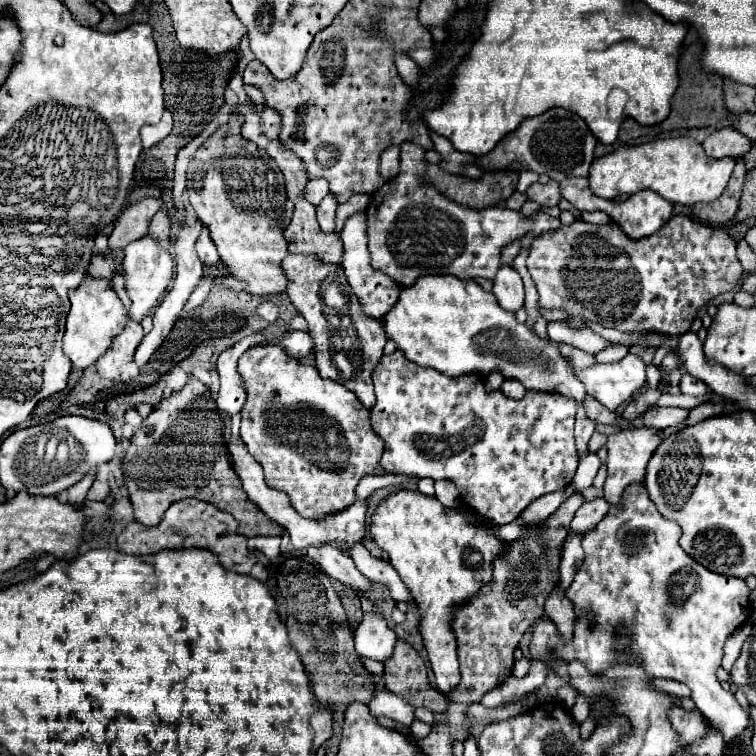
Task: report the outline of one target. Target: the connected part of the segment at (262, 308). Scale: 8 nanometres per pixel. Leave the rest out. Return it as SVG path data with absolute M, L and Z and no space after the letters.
M264 302L264 304L258 306L258 314L264 320L268 320L268 322L276 322L278 320L278 314L280 314L280 308L276 304L272 304L272 302Z

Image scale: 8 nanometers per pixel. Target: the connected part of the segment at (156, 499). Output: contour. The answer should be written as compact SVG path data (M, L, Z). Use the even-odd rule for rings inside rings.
M190 378L180 392L154 404L152 412L130 438L130 446L122 458L122 472L134 506L134 518L144 526L158 526L160 518L174 502L198 498L234 514L240 536L284 534L284 528L272 522L242 490L242 482L228 458L218 406L212 400L210 388L198 378Z

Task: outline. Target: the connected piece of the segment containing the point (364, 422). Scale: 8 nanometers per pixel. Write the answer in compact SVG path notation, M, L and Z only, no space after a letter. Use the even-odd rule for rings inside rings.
M268 344L254 346L238 360L238 372L244 378L248 400L242 408L240 436L248 452L264 468L266 484L274 490L288 494L290 504L310 520L324 520L328 514L342 512L356 502L356 484L366 474L384 474L380 466L384 442L370 426L370 412L358 404L356 394L342 384L320 378L318 370L310 364L284 354L284 346Z

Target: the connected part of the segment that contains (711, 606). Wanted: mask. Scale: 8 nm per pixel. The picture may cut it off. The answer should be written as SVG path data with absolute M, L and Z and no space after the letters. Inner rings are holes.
M632 484L624 494L624 506L612 506L596 530L582 538L586 560L566 592L578 616L574 642L564 644L550 620L536 620L530 652L540 660L532 660L526 678L508 678L502 686L486 692L482 704L496 708L512 696L538 690L550 670L550 648L564 662L580 660L592 672L608 670L616 664L616 632L626 630L632 638L632 654L642 662L644 670L656 678L684 682L692 690L696 708L718 726L726 742L746 732L750 720L736 698L720 686L716 670L720 668L726 638L750 616L750 592L742 578L714 574L696 564L680 548L678 538L680 526L660 516L644 486Z

